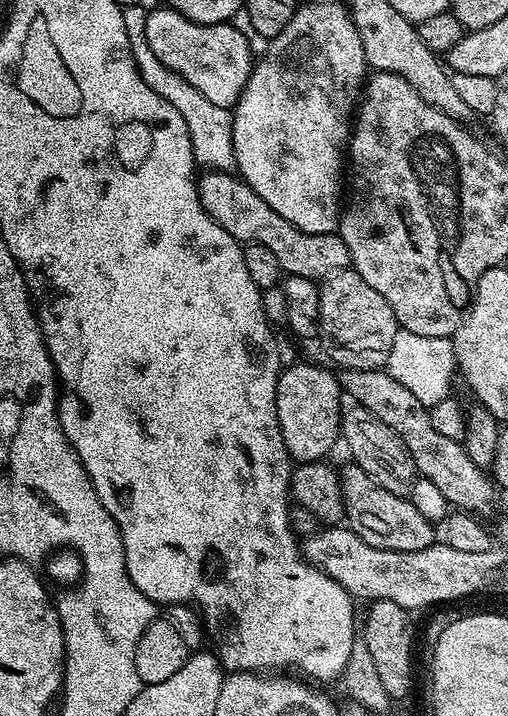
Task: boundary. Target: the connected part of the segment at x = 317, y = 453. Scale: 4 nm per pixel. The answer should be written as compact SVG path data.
M292 364L281 371L276 383L276 409L282 442L296 464L324 460L342 436L342 389L337 373L320 364Z

